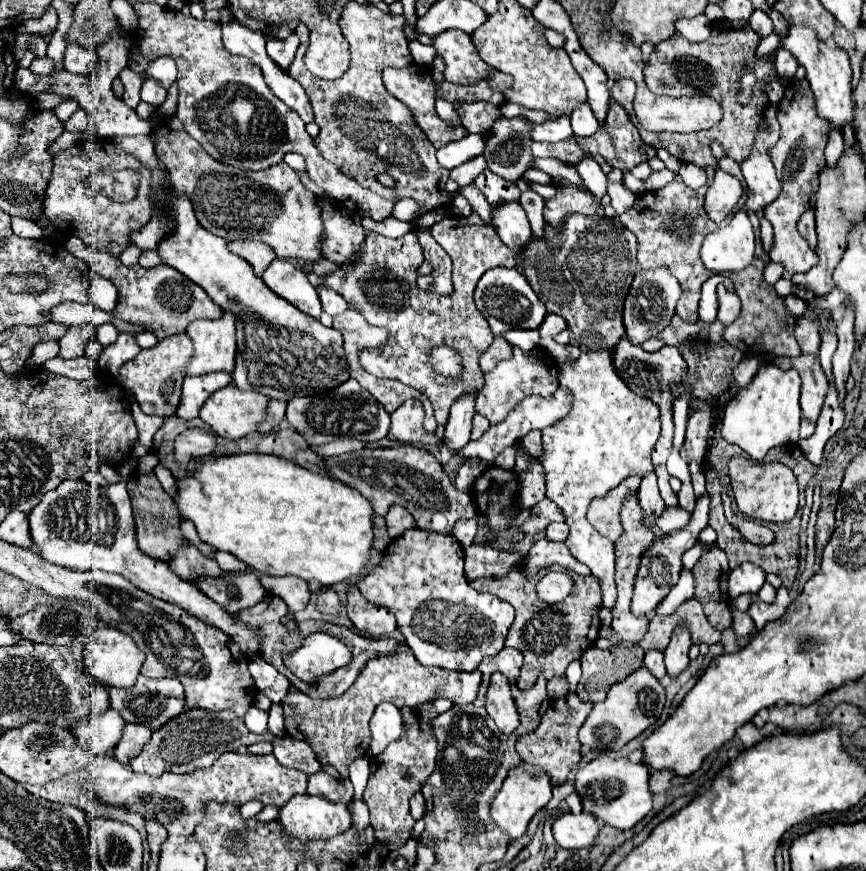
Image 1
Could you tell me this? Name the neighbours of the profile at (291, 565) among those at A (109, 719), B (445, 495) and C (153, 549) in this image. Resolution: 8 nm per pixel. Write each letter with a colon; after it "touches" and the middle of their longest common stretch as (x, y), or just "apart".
A: apart
B: touches (352, 487)
C: touches (177, 509)

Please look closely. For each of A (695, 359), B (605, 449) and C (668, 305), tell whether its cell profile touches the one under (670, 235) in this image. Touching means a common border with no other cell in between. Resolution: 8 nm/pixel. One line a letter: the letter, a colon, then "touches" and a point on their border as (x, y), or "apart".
A: touches (685, 320)
B: touches (636, 241)
C: touches (673, 277)

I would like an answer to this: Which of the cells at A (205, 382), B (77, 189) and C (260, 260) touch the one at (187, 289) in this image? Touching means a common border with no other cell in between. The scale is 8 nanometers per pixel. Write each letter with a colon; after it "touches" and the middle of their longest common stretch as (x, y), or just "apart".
A: apart
B: touches (91, 246)
C: apart

